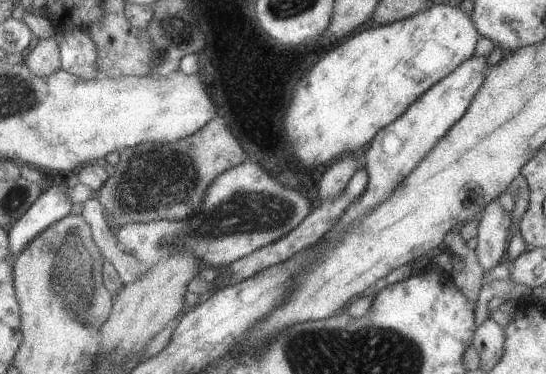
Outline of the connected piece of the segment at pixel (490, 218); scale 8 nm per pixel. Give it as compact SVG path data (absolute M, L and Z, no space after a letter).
M492 197L492 201L482 209L481 217L477 219L476 248L473 250L478 266L483 273L490 272L495 266L502 263L502 255L505 253L508 239L513 228L509 213L503 210L498 197Z

